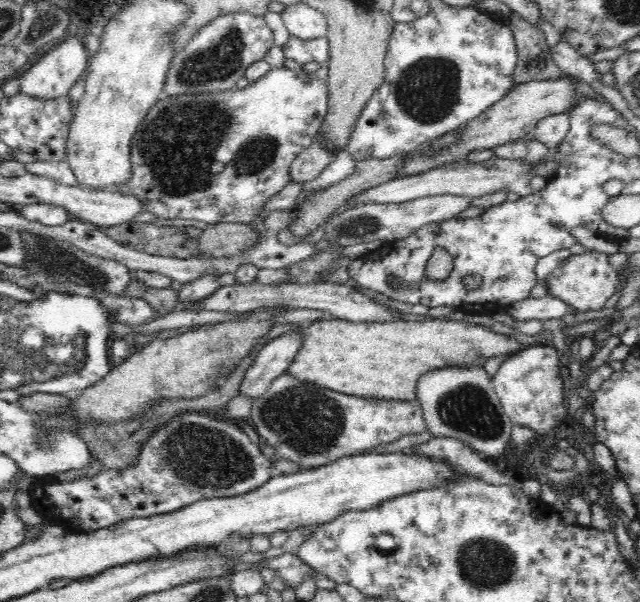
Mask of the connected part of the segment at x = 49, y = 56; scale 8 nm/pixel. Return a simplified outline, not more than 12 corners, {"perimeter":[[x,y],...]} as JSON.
{"perimeter":[[65,38],[23,72],[19,90],[64,98],[90,55]]}

